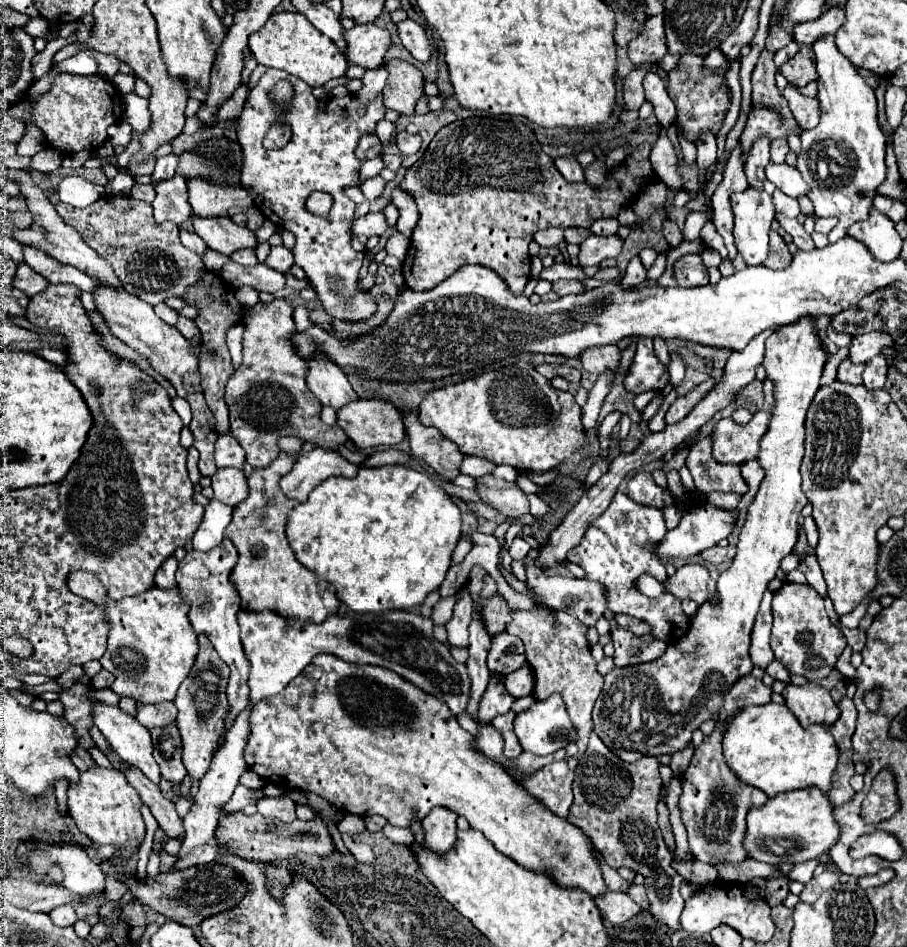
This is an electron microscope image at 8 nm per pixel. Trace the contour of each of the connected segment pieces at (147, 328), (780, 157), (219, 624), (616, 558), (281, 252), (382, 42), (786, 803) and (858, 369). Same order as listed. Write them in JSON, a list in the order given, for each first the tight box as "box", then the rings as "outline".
[{"box":[95,284,217,476],"outline":[[[97,284],[95,286],[95,304],[97,304],[97,310],[99,314],[107,320],[111,332],[123,340],[127,346],[131,346],[133,350],[137,350],[141,356],[145,356],[153,368],[163,374],[177,390],[177,394],[181,398],[185,398],[191,406],[191,412],[193,412],[193,420],[189,424],[189,430],[193,434],[193,446],[199,450],[199,472],[201,476],[213,476],[217,466],[215,466],[215,460],[213,460],[213,444],[215,444],[215,438],[217,438],[217,432],[215,432],[215,418],[211,420],[211,410],[207,408],[205,404],[205,398],[203,398],[203,390],[201,390],[201,384],[199,384],[199,370],[197,370],[197,356],[191,354],[191,346],[189,342],[181,336],[181,332],[175,328],[175,326],[167,326],[155,312],[153,308],[139,300],[139,298],[133,298],[129,292],[125,292],[123,288],[109,288],[109,286],[101,286]]]},{"box":[771,140,789,164],"outline":[[[773,140],[773,142],[771,142],[771,162],[775,162],[775,164],[785,162],[787,152],[789,152],[787,140]]]},{"box":[177,538,249,730],"outline":[[[223,538],[219,546],[215,546],[209,552],[197,552],[191,550],[187,556],[179,562],[177,570],[177,586],[181,590],[181,596],[185,602],[191,604],[189,620],[195,628],[195,632],[207,634],[207,638],[213,642],[217,654],[225,660],[225,664],[231,668],[231,678],[227,684],[227,700],[229,700],[229,712],[227,712],[227,726],[223,730],[231,728],[231,722],[235,722],[237,714],[241,714],[249,706],[249,686],[247,686],[247,674],[249,674],[249,662],[243,652],[241,640],[239,640],[239,624],[237,624],[237,612],[239,612],[239,596],[233,584],[229,582],[229,574],[233,566],[237,564],[237,550],[231,544],[231,540]]]},{"box":[567,492,691,642],"outline":[[[617,492],[609,508],[589,524],[583,540],[567,552],[567,560],[579,564],[585,570],[587,580],[595,580],[605,586],[609,610],[649,622],[653,626],[653,636],[669,642],[671,636],[683,636],[689,628],[691,618],[681,610],[681,600],[675,596],[659,596],[659,600],[647,598],[635,590],[635,580],[641,574],[651,574],[659,582],[667,580],[665,566],[655,552],[655,546],[665,538],[665,534],[667,526],[659,508],[639,506],[625,492]]]},{"box":[265,244,293,272],"outline":[[[283,244],[275,246],[275,248],[271,248],[271,254],[265,260],[265,264],[277,272],[289,272],[289,268],[293,266],[293,254]]]},{"box":[345,24,391,70],"outline":[[[357,24],[353,30],[345,32],[345,42],[347,62],[371,70],[383,64],[385,52],[391,46],[391,36],[385,28],[377,24]]]},{"box":[743,788,839,864],"outline":[[[803,788],[769,798],[763,806],[751,806],[747,812],[747,834],[743,848],[747,850],[747,856],[757,862],[797,864],[829,852],[837,838],[839,826],[833,818],[833,806],[829,798],[823,796],[817,788]]]},{"box":[837,360,865,384],"outline":[[[847,360],[845,362],[841,362],[841,366],[839,366],[839,370],[837,370],[837,380],[839,382],[845,382],[845,384],[861,384],[861,374],[863,374],[863,368],[865,368],[865,364],[859,364],[859,366],[855,366],[855,364],[849,364]]]}]

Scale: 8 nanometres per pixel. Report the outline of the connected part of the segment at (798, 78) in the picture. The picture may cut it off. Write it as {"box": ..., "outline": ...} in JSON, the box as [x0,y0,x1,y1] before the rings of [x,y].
{"box":[779,46,817,88],"outline":[[[801,46],[799,54],[795,58],[791,58],[789,62],[785,62],[779,72],[787,78],[789,84],[803,88],[809,82],[813,82],[817,78],[817,70],[815,70],[815,60],[813,54],[809,50],[809,46]]]}

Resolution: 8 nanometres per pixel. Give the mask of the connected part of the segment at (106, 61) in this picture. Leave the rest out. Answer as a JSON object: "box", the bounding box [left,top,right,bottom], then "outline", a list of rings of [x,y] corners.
{"box":[91,50,119,80],"outline":[[[91,50],[98,63],[97,73],[107,80],[113,80],[113,76],[119,72],[119,60],[115,56],[103,56],[99,52]]]}

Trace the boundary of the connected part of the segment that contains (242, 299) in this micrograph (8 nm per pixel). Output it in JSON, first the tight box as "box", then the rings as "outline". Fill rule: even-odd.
{"box":[235,285,260,307],"outline":[[[246,285],[235,290],[235,297],[245,307],[252,307],[260,302],[259,293],[254,288]]]}

